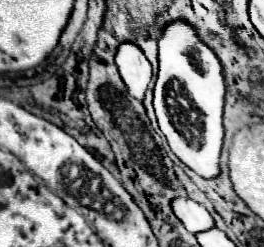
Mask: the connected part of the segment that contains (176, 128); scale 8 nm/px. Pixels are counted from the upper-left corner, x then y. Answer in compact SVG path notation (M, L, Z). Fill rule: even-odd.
M185 20L169 22L159 36L159 74L155 82L155 114L173 154L201 178L217 178L223 146L225 76L217 54Z

